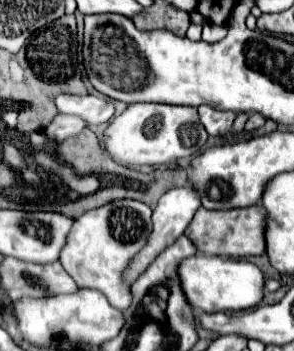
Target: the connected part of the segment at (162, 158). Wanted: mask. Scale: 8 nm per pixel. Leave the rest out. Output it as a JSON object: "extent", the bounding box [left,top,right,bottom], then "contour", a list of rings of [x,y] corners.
{"extent":[99,103,209,165],"contour":[[[133,103],[109,121],[101,133],[99,145],[117,165],[169,165],[181,157],[199,153],[207,143],[207,137],[209,135],[201,125],[195,107]]]}

